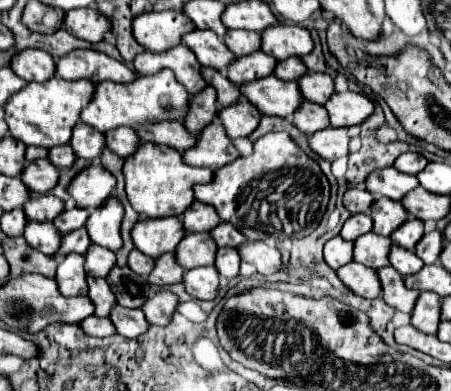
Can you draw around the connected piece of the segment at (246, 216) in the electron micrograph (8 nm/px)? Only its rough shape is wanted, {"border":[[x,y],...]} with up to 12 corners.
{"border":[[288,132],[194,186],[248,240],[310,236],[330,184]]}

